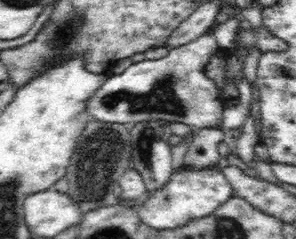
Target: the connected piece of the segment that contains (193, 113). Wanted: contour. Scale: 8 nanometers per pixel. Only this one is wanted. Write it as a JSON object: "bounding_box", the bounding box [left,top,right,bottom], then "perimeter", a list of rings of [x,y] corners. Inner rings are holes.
{"bounding_box":[87,27,225,129],"perimeter":[[[211,27],[204,35],[200,35],[196,41],[186,45],[171,48],[166,57],[154,59],[154,61],[140,61],[128,67],[120,75],[112,75],[108,81],[100,87],[87,103],[87,113],[94,121],[103,123],[138,124],[150,121],[162,121],[163,123],[183,123],[190,128],[206,129],[206,127],[222,127],[225,105],[221,97],[221,91],[216,83],[205,75],[205,68],[210,63],[213,55],[220,53]]]}

